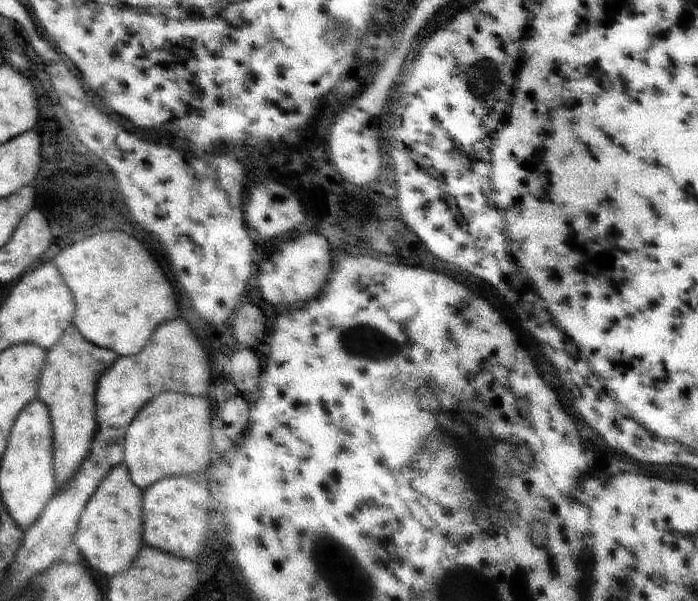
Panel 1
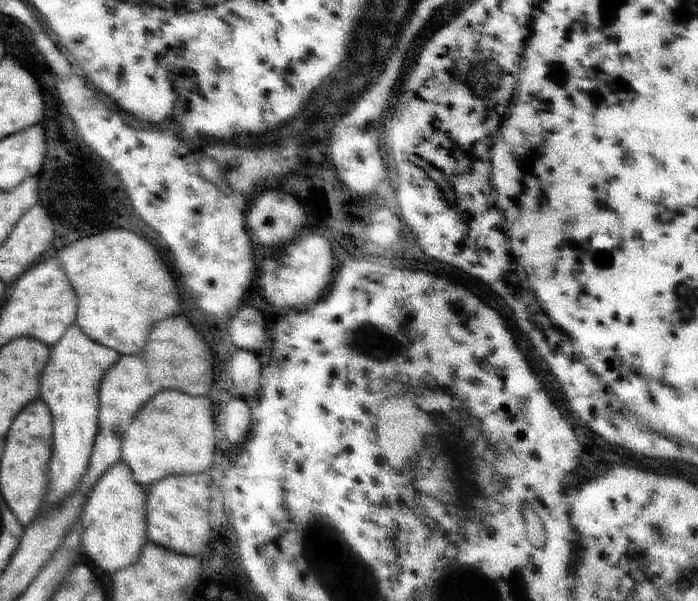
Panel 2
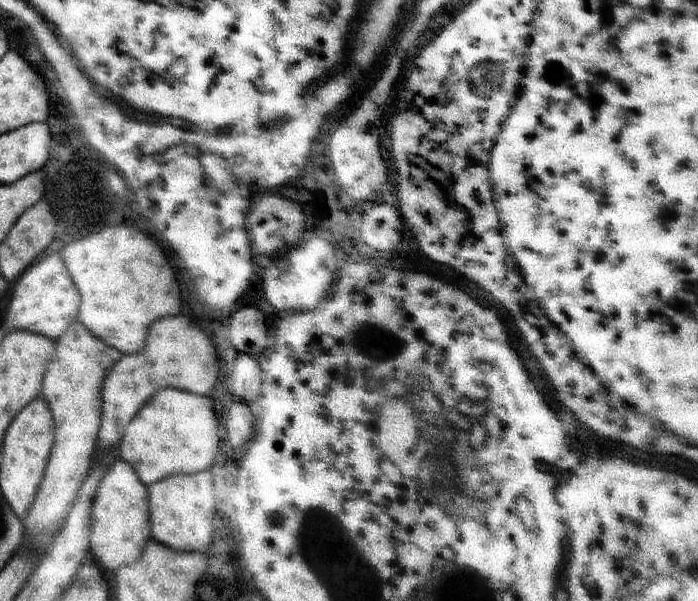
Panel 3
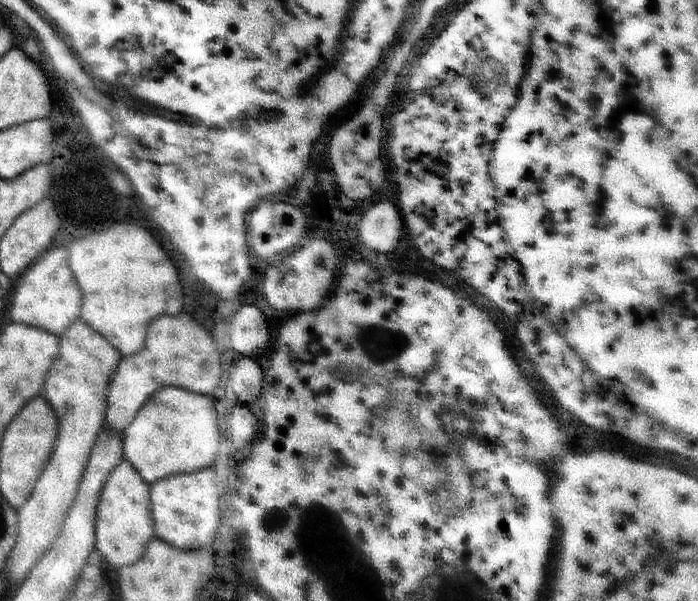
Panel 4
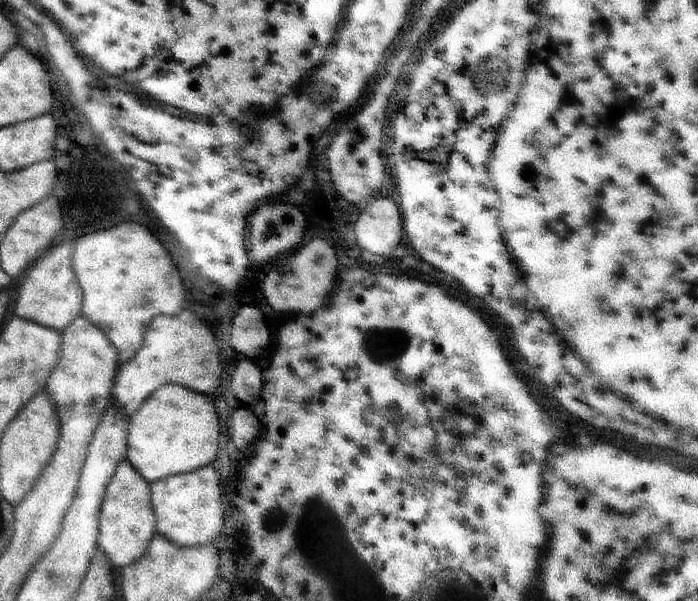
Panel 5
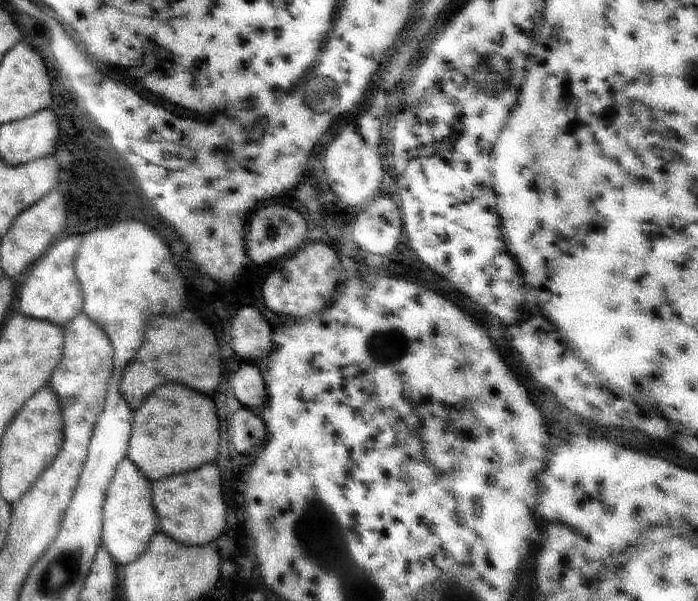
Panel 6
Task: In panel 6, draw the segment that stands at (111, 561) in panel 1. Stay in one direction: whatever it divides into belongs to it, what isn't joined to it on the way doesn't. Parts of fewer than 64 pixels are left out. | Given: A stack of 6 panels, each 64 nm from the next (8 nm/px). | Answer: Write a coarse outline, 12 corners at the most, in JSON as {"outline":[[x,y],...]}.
{"outline":[[127,456],[103,504],[102,544],[124,567],[159,518],[151,481]]}

